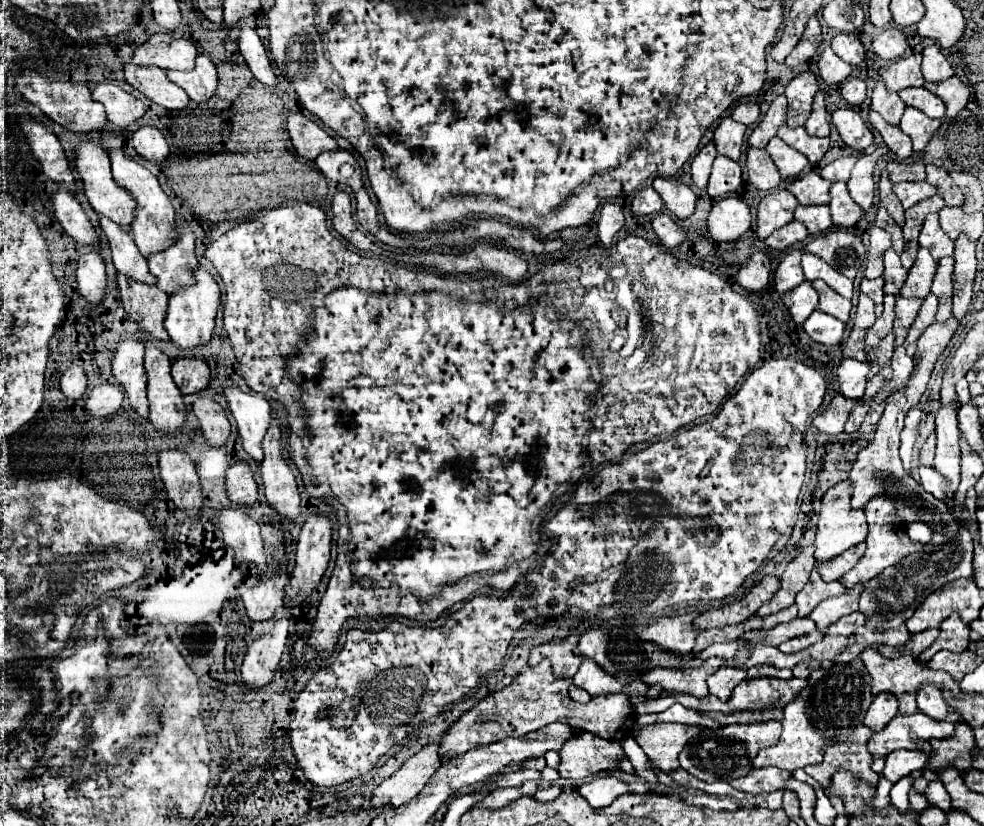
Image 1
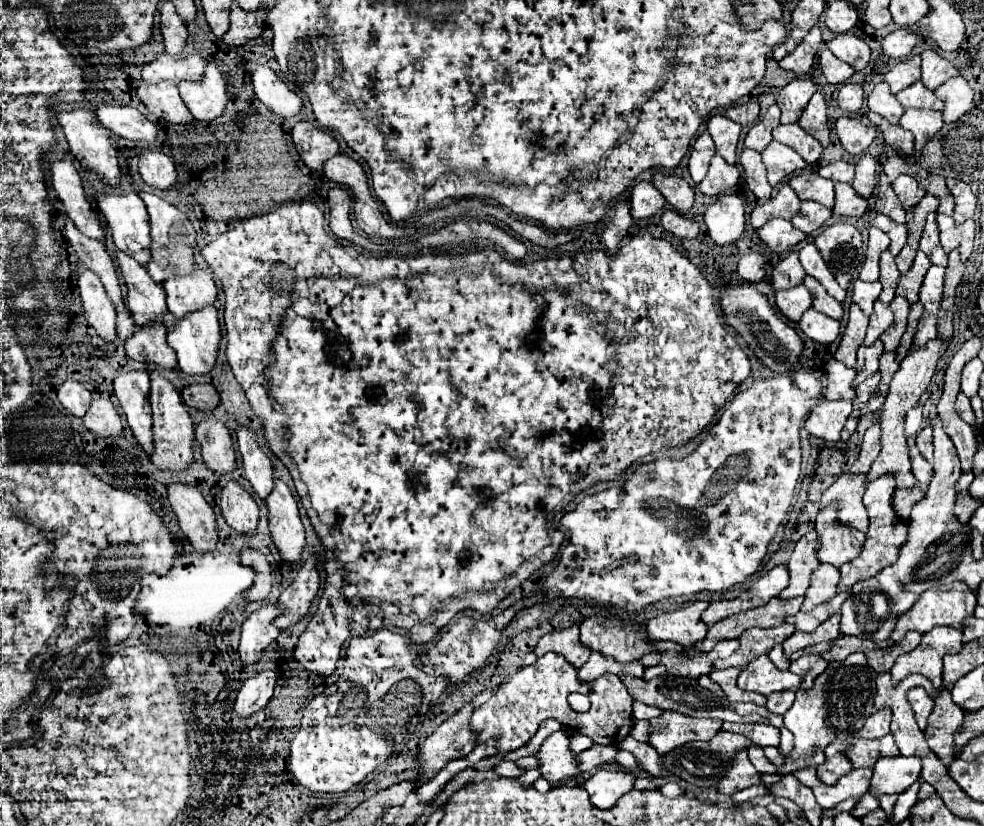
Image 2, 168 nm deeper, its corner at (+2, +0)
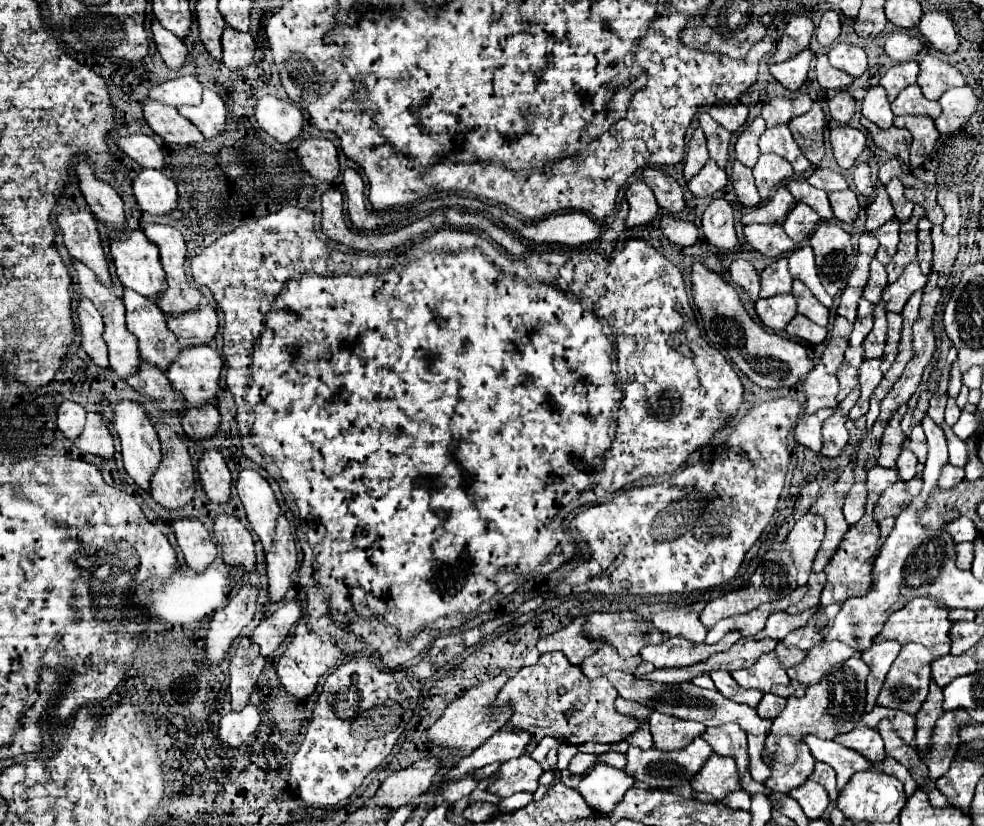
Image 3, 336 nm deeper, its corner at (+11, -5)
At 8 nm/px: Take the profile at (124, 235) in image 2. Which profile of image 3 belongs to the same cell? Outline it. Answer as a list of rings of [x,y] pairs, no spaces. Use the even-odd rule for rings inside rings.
[[[120,231],[116,233],[116,237],[110,239],[110,253],[116,265],[116,273],[118,279],[122,281],[124,287],[134,289],[136,293],[154,299],[162,289],[164,289],[164,271],[160,265],[160,257],[158,257],[158,249],[156,245],[152,245],[150,241],[146,241],[142,231]]]

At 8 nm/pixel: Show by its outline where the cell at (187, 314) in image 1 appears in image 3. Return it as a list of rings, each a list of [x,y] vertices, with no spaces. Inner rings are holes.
[[[194,345],[190,349],[180,349],[166,375],[192,407],[200,407],[216,397],[222,365],[224,361],[212,345]]]

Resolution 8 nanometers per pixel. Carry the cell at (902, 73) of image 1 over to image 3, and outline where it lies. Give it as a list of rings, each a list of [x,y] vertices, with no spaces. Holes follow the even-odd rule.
[[[916,61],[898,63],[886,71],[886,75],[880,79],[880,85],[886,89],[888,99],[894,101],[904,87],[916,83],[916,77],[918,77],[918,63]]]

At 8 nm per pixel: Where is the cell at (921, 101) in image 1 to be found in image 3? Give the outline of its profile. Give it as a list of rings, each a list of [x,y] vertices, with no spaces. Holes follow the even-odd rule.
[[[908,85],[902,93],[892,101],[894,115],[928,115],[936,119],[940,115],[938,101],[928,101],[918,85]]]

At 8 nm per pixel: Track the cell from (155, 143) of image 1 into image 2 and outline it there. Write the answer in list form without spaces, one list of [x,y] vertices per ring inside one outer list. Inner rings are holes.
[[[145,150],[139,154],[139,172],[145,184],[169,190],[177,182],[177,170],[169,156],[157,150]]]

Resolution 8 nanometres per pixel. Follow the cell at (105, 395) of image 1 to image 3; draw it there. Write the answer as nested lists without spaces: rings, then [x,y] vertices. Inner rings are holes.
[[[100,413],[86,415],[86,427],[82,435],[76,439],[76,447],[84,453],[92,453],[98,457],[112,459],[114,455],[114,437],[102,421]]]

